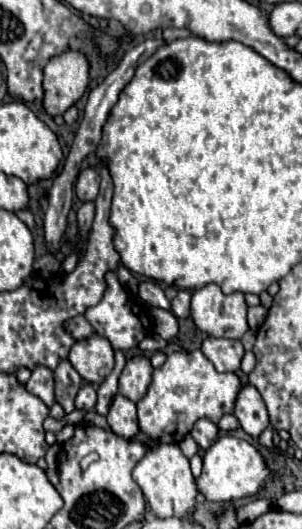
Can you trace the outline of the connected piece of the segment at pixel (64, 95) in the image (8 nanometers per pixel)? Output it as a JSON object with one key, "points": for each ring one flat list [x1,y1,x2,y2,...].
{"points":[[69,50,53,58,43,70,45,98,43,106,49,116,63,114,73,106,89,84,89,64,81,52]]}

